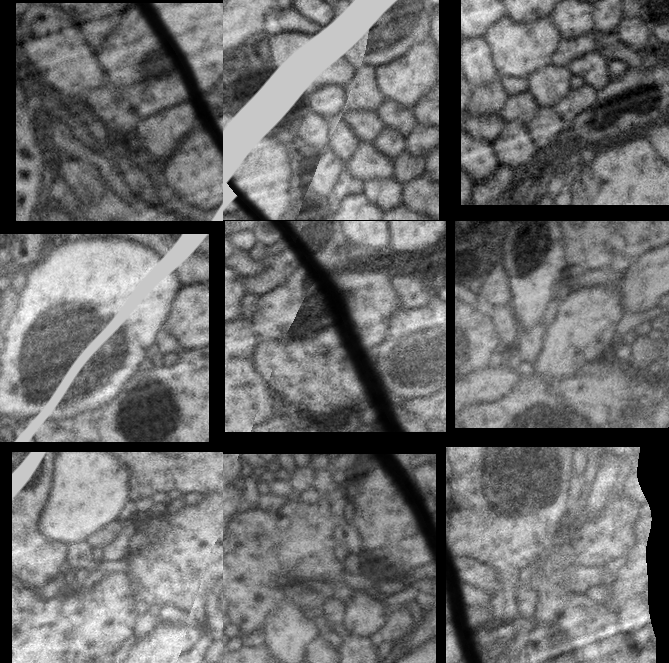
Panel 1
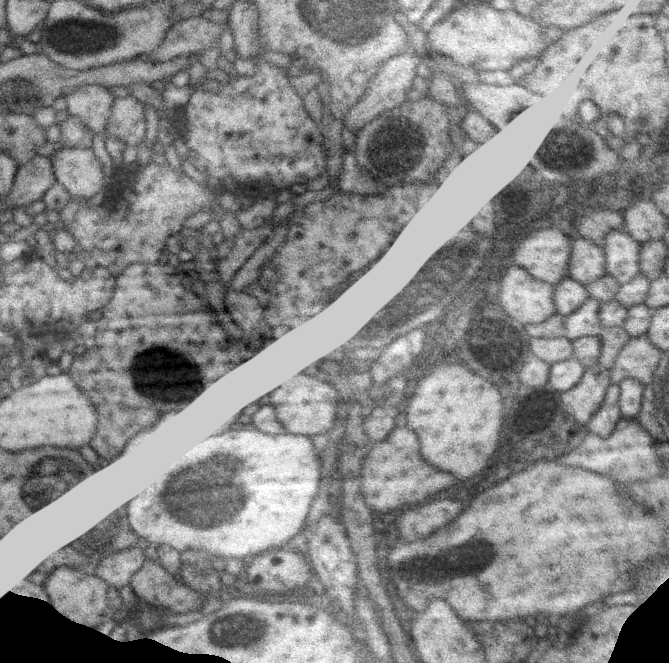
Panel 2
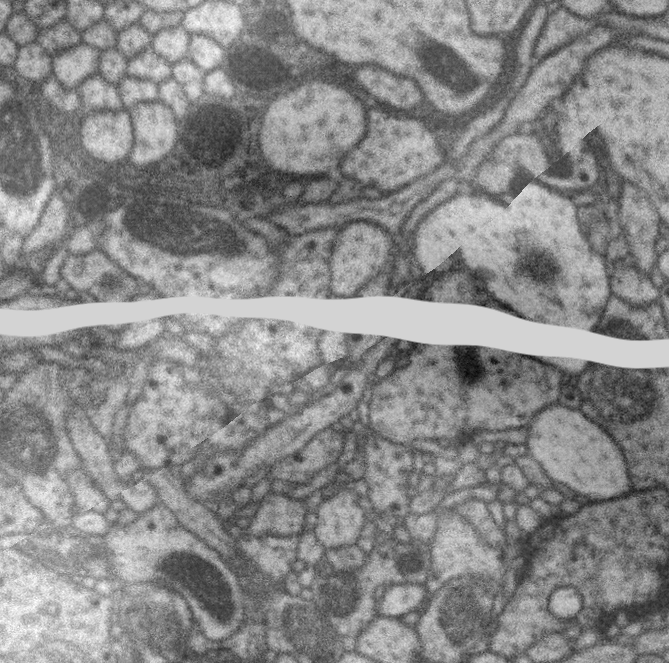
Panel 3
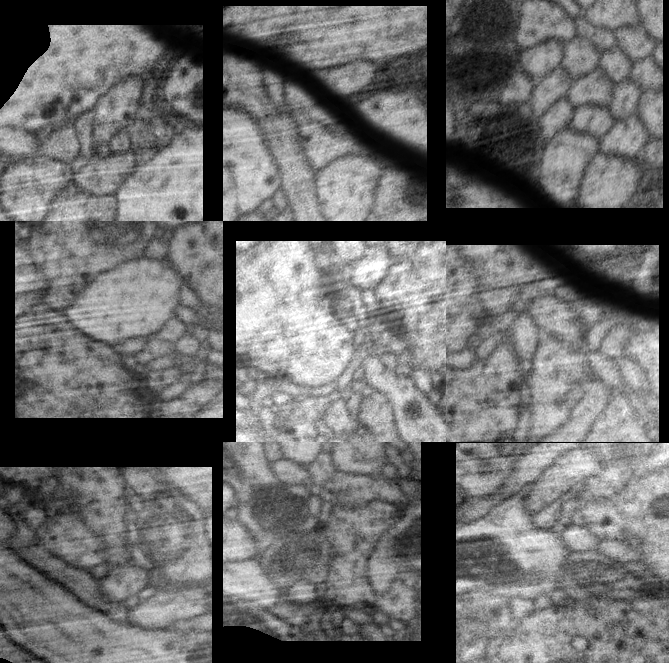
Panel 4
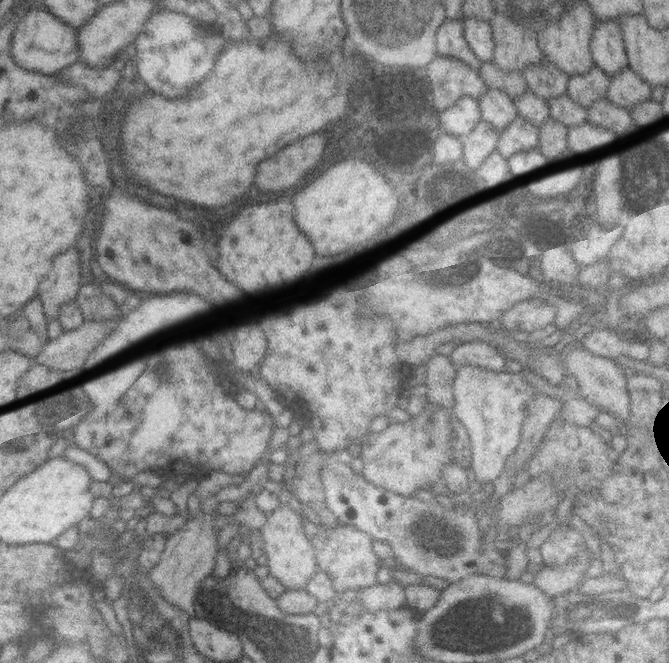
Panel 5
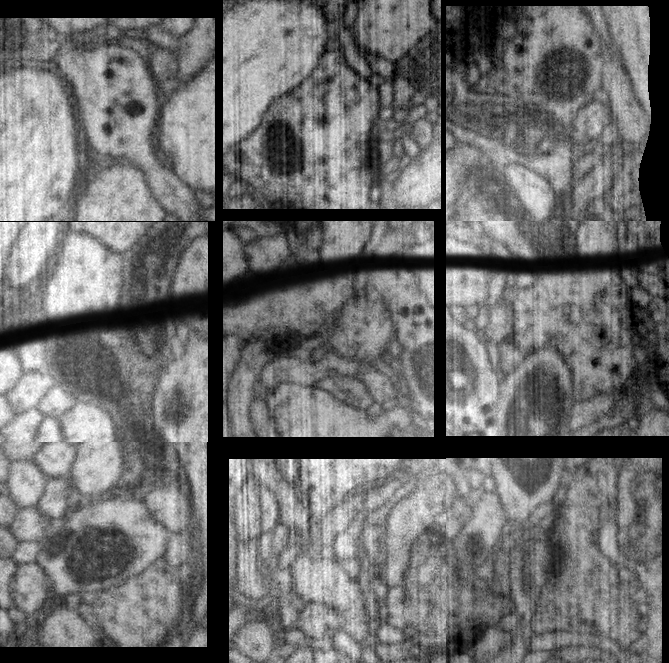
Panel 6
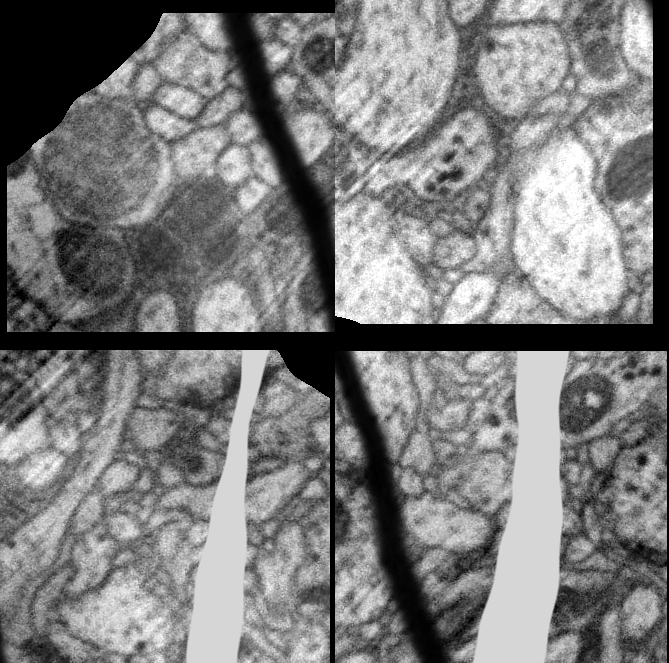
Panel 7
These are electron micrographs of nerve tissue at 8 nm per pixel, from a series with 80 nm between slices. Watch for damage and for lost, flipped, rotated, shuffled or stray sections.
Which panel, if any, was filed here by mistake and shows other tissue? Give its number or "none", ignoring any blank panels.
none

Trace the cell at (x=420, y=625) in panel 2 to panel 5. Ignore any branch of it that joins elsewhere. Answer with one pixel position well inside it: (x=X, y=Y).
(x=174, y=53)

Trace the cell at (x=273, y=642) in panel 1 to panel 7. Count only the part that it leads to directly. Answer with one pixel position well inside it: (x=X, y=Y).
(x=435, y=520)

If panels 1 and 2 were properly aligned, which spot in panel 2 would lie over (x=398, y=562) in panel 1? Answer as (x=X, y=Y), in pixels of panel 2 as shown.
(x=185, y=114)

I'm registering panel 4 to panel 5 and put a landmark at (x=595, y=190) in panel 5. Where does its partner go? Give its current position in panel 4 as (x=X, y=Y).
(x=641, y=254)

